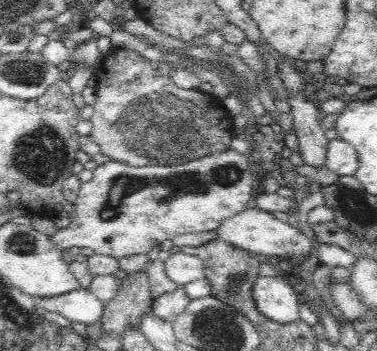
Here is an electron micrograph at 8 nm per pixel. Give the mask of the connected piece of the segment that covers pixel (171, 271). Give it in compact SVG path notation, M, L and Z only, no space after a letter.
M180 251L171 254L169 258L164 261L164 264L167 277L169 277L177 287L183 287L198 279L206 278L205 264L199 256L189 255Z

